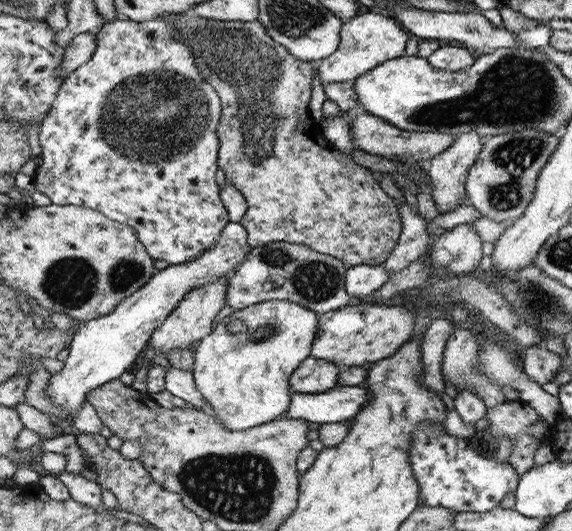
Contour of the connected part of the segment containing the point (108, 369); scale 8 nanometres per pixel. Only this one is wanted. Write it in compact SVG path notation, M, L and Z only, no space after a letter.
M227 223L218 241L210 249L190 261L157 270L157 274L141 290L123 299L115 311L99 319L81 323L70 342L69 356L67 360L63 360L63 368L50 376L46 395L52 403L57 403L69 414L81 410L94 388L118 379L125 374L125 370L129 370L129 366L147 346L147 340L152 339L151 334L165 323L167 316L178 308L188 292L212 280L218 280L220 276L234 274L241 262L247 259L251 248L246 228L241 223Z

